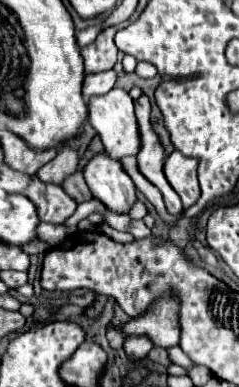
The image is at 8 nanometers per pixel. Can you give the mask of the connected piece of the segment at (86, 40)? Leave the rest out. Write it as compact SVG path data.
M95 24L95 26L89 26L89 28L85 28L85 30L81 30L81 32L77 32L77 42L79 42L79 46L87 46L87 44L91 44L99 34L101 34L101 24Z

